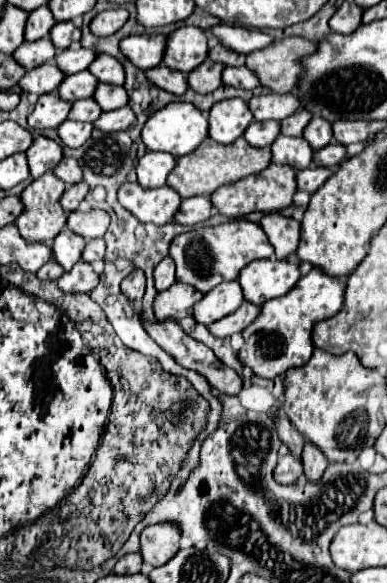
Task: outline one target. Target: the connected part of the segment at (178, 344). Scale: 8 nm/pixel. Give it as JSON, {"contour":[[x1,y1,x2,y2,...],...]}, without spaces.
{"contour":[[164,320,164,322,156,322,156,324,144,324,144,328,146,328,146,332,150,334,150,338,152,338,162,350,166,350,178,364,182,364,184,368,190,368,190,370,196,370,198,374,202,374,202,376,208,380,208,384,210,384,212,388,216,388,218,392,228,394,228,396,234,396,234,394,238,394,238,390,242,388,240,376,238,376,232,368,224,366,224,364,214,356,214,352,212,352,210,348,206,348,204,344,200,344,200,342,196,342,194,338,190,338,188,334,184,334,184,330,182,330,174,320]]}

